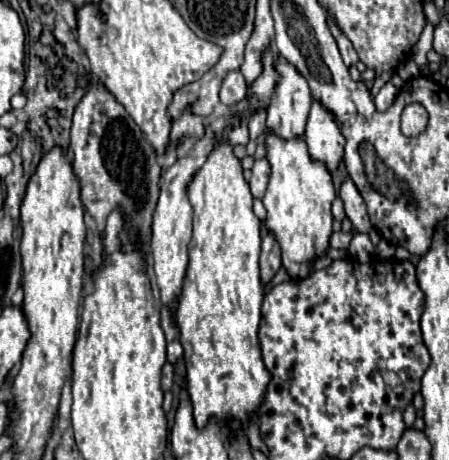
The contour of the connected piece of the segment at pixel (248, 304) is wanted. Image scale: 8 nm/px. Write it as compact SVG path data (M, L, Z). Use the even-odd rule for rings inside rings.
M220 141L220 143L214 145L206 163L198 169L198 173L188 183L188 199L194 207L194 233L192 233L192 241L188 245L190 263L188 263L186 277L184 277L180 305L176 309L176 321L178 321L178 327L180 327L180 343L184 347L186 379L188 379L188 393L190 393L190 399L192 399L192 405L194 405L194 419L196 419L198 427L204 427L210 417L216 417L220 421L222 429L224 429L224 417L228 417L228 413L232 413L232 417L240 417L242 425L246 425L246 419L250 417L250 413L254 413L256 405L260 405L260 397L264 397L264 385L268 385L268 369L264 369L260 343L258 343L260 305L262 305L262 299L264 299L264 289L262 289L262 281L260 281L260 267L258 267L258 259L260 259L260 219L252 211L252 193L250 193L248 183L242 175L240 159L234 155L234 147L228 141L224 141L224 143Z

